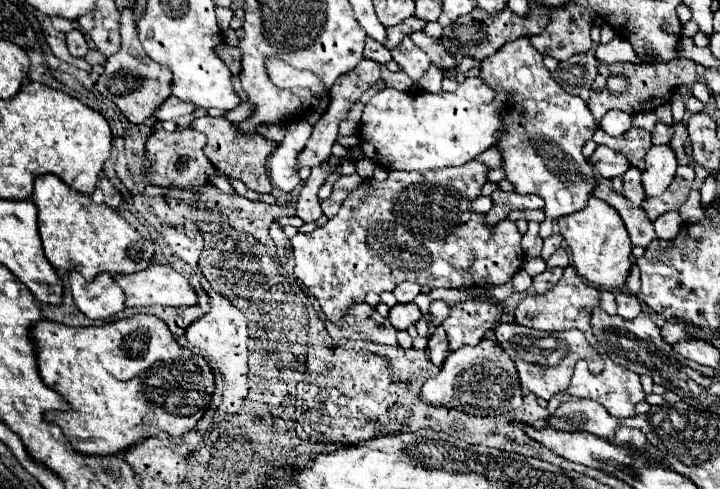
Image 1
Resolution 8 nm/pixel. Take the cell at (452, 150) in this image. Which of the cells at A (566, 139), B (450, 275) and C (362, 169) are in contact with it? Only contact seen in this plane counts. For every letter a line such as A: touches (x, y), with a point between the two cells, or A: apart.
A: touches (504, 108)
B: touches (431, 169)
C: touches (370, 159)

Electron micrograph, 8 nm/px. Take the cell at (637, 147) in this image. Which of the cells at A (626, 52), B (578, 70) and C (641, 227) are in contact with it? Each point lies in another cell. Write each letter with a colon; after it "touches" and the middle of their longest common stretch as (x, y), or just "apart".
A: apart
B: apart
C: apart

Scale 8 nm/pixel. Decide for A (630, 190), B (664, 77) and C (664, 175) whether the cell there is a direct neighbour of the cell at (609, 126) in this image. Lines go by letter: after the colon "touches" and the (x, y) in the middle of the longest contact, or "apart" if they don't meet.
A: apart
B: touches (616, 109)
C: apart

